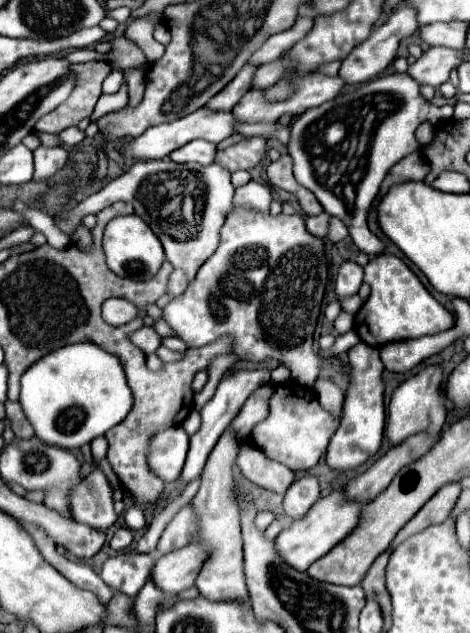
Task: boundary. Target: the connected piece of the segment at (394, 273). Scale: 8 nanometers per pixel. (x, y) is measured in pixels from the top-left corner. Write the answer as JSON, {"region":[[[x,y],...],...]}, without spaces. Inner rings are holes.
{"region":[[[380,254],[364,266],[364,282],[370,284],[370,296],[356,312],[354,330],[370,346],[382,346],[396,340],[440,334],[454,326],[452,314],[424,288],[418,276],[396,256]]]}

